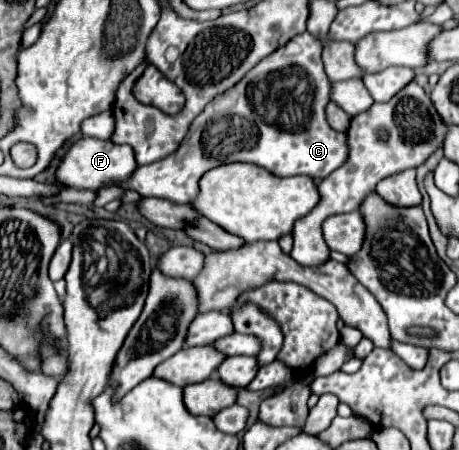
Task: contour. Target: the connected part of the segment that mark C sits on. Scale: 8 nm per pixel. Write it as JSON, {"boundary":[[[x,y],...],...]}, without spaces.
{"boundary":[[[306,32],[294,36],[286,46],[278,48],[262,62],[258,62],[236,86],[216,96],[192,122],[188,136],[172,154],[162,162],[140,166],[130,178],[130,188],[140,192],[144,198],[158,196],[176,204],[190,204],[198,196],[198,182],[208,170],[230,164],[230,162],[252,162],[276,176],[296,176],[308,174],[314,178],[326,178],[348,158],[348,138],[346,132],[336,132],[326,120],[326,104],[330,102],[332,82],[324,72],[322,58],[306,58]]]}

